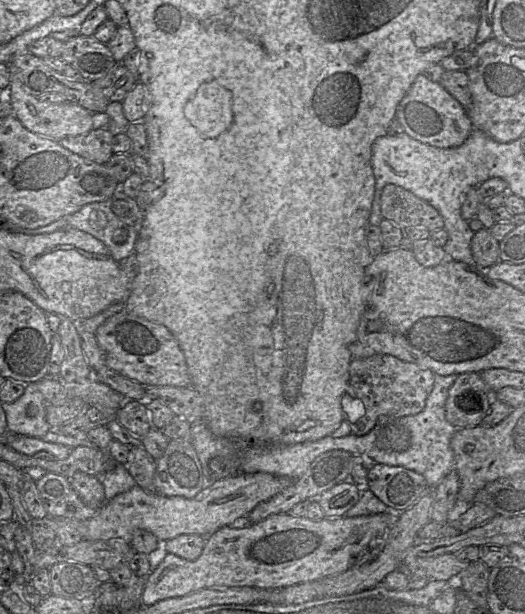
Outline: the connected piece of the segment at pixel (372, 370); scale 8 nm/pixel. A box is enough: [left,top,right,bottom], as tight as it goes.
[348,354,436,437]

